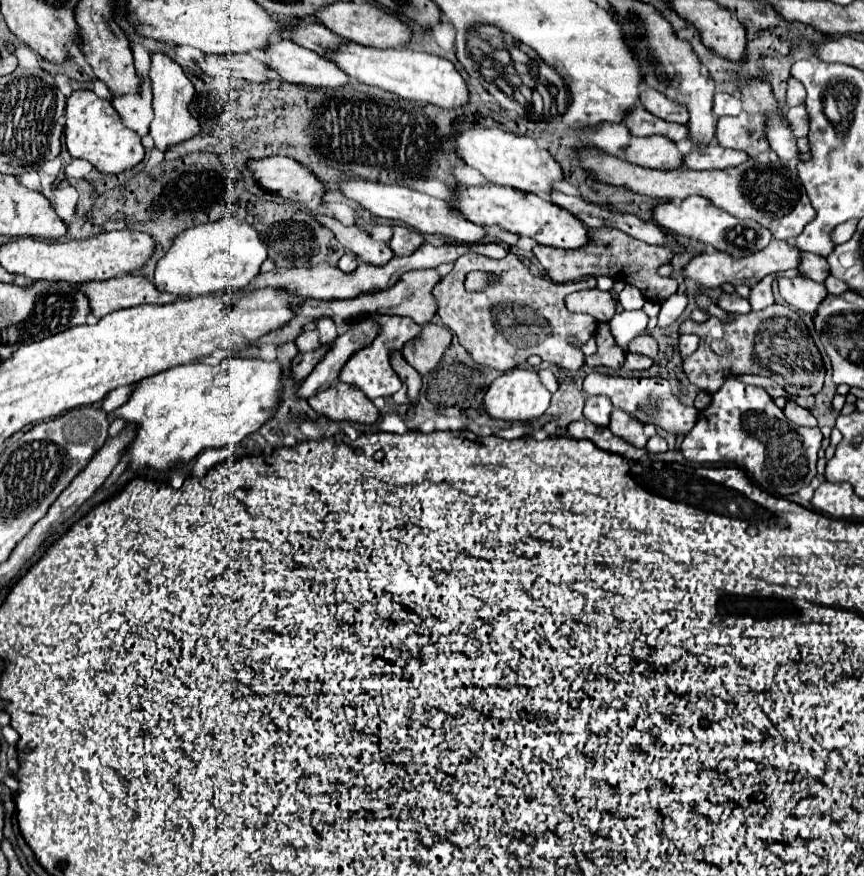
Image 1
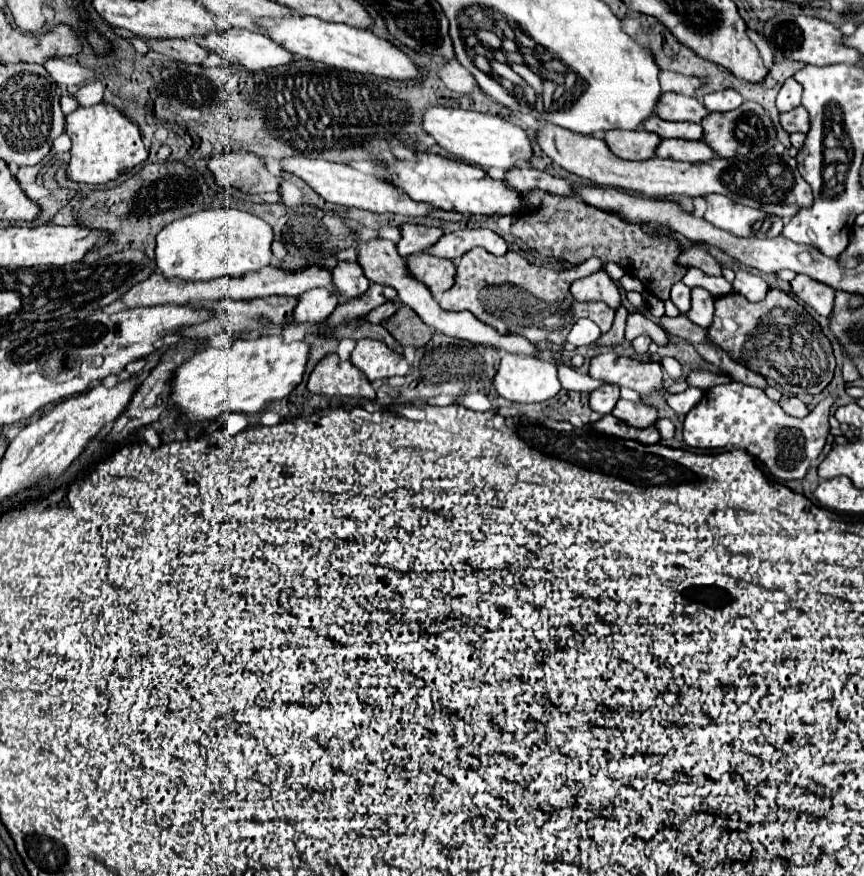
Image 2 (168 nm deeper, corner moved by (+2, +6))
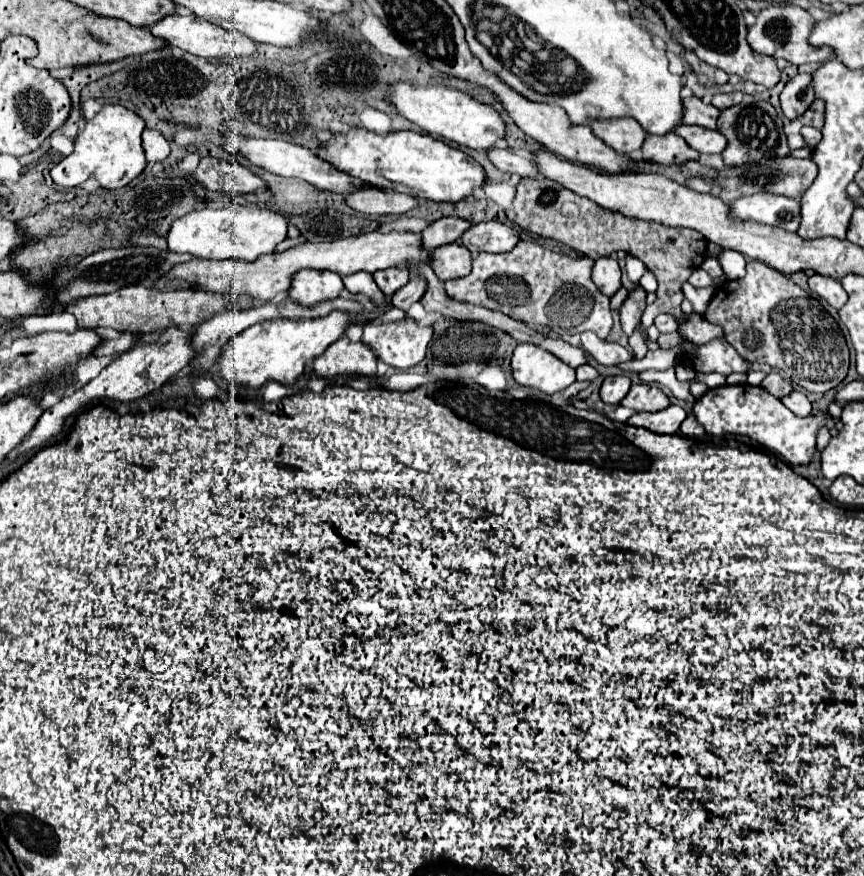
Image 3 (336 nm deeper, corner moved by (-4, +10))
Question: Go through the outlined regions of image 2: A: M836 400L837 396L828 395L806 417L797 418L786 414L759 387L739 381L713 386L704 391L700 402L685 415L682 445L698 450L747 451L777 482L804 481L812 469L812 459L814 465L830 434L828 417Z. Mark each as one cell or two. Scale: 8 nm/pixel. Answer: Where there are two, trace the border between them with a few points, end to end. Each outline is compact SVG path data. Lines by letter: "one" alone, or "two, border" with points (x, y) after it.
A: one

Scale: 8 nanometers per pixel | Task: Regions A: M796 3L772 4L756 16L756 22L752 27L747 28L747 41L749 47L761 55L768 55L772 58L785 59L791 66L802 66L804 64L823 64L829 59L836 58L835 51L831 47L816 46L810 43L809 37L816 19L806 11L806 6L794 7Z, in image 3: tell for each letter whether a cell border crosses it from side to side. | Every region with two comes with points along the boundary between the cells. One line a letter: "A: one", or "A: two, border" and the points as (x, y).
A: one

